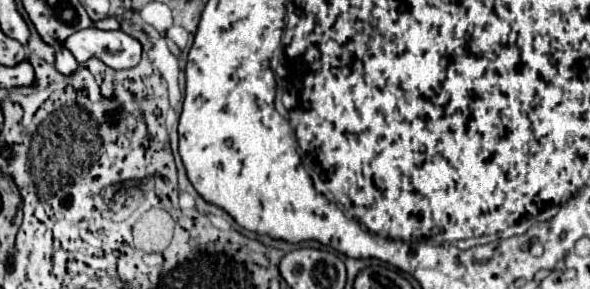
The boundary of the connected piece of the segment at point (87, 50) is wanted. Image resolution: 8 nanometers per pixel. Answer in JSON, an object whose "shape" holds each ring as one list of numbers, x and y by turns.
{"shape":[[86,28,66,40,66,48,78,62,100,58,110,68,134,68,142,56,142,44,124,32]]}

